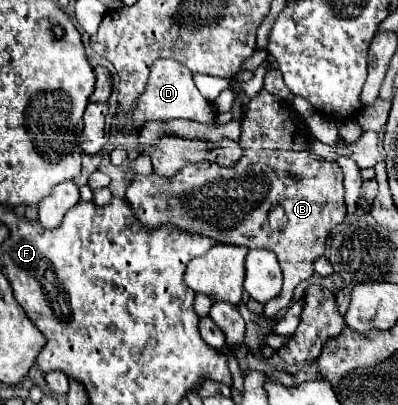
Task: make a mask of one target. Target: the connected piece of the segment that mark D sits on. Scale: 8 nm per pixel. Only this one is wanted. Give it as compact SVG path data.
M159 59L151 67L151 77L145 87L145 93L137 101L137 107L133 111L133 121L137 127L141 127L151 119L163 121L163 119L175 119L175 117L211 123L215 119L215 109L209 101L205 101L201 97L201 93L197 91L193 79L191 79L191 71L187 67L183 67L181 63L177 63L173 59Z

